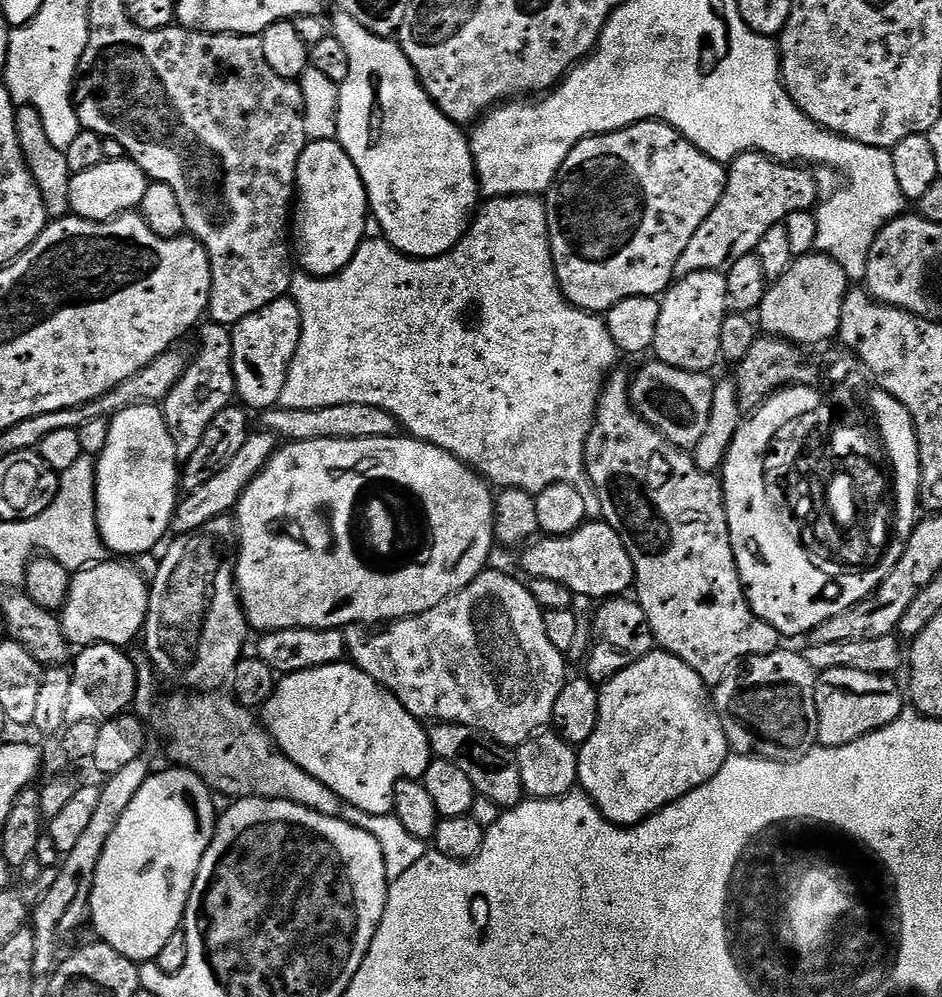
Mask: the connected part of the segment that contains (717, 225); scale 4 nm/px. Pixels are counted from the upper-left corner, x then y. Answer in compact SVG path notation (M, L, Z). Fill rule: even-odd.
M743 152L731 161L726 190L710 218L706 218L706 222L698 226L698 234L690 238L690 246L686 246L678 260L676 276L727 269L730 261L755 253L758 242L762 242L762 234L766 234L770 226L787 221L791 212L811 209L816 180L807 171L811 172L807 167L778 161L763 152Z

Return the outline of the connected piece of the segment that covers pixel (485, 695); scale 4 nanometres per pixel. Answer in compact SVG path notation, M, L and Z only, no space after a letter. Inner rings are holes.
M492 571L481 572L467 588L446 597L438 606L434 606L417 616L406 616L402 620L384 622L371 630L363 624L349 624L347 628L343 629L344 640L348 643L347 655L350 657L351 663L366 674L370 674L370 678L374 678L374 682L378 682L385 690L393 692L402 702L402 706L406 706L406 710L410 710L410 714L415 716L417 720L470 726L477 728L479 732L484 732L487 736L492 736L500 744L519 746L552 724L554 706L558 702L560 692L569 679L570 673L568 673L567 666L564 665L565 653L557 650L554 642L550 642L550 638L546 636L545 609L540 607L538 601L533 598L531 591L525 585L523 588L514 577L507 576L504 572Z

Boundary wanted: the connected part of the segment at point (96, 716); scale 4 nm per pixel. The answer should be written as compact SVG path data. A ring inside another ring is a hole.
M89 644L79 649L80 657L71 665L70 703L66 709L68 724L83 720L101 722L125 715L136 698L136 660L115 644Z

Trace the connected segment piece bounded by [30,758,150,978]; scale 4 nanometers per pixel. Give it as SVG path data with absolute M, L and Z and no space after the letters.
M141 758L130 762L130 766L125 766L123 770L118 770L118 774L109 776L103 781L98 798L98 810L93 815L92 821L84 831L82 839L74 846L74 850L70 850L63 857L54 886L51 886L40 903L35 905L30 916L30 927L36 933L37 977L42 978L44 975L47 977L55 969L58 957L61 955L60 947L71 938L72 931L83 920L85 923L90 912L94 878L98 862L102 858L102 850L106 850L106 842L110 842L110 834L114 834L114 826L118 826L122 814L126 814L126 806L134 802L134 794L138 794L138 790L142 790L142 786L148 781L150 767L148 768L146 761L147 759Z

